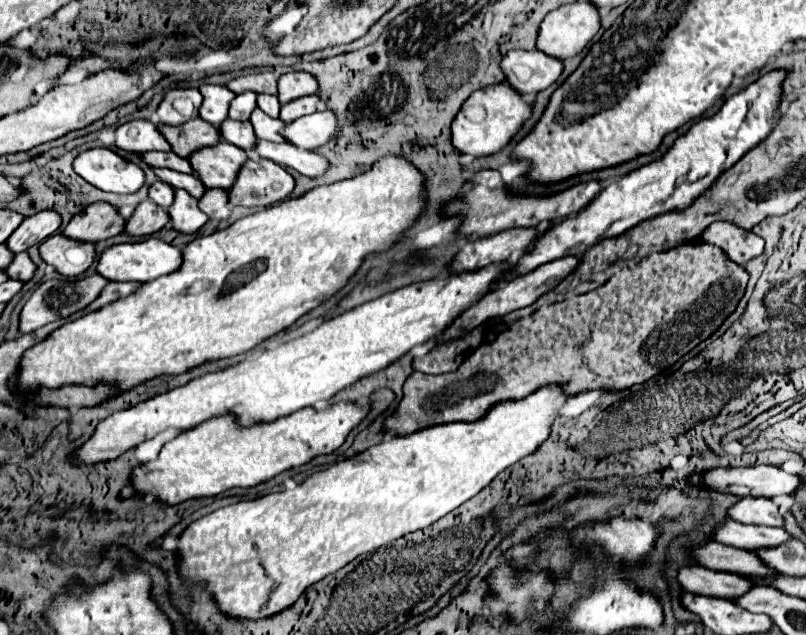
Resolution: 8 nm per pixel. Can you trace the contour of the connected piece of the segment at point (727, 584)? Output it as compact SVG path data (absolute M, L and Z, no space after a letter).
M704 566L682 568L678 580L684 586L684 590L690 590L694 594L730 598L730 600L736 600L738 596L742 596L750 588L754 588L754 582L746 580L740 574L718 572L718 570L710 570Z

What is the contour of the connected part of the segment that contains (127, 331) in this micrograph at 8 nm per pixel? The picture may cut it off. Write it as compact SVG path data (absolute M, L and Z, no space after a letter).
M382 156L380 160L376 160L366 172L354 176L354 178L346 178L346 180L340 180L340 182L334 182L334 184L328 184L328 186L318 186L318 188L312 188L310 192L298 196L298 198L290 198L290 200L284 200L284 202L278 202L274 206L268 206L252 216L246 216L238 222L234 222L232 226L224 228L224 230L216 230L214 234L210 236L202 236L202 238L196 238L192 240L182 256L184 256L184 262L180 266L180 270L176 270L174 274L168 274L168 276L162 276L154 282L146 282L142 284L140 290L136 290L132 296L128 298L122 298L118 302L112 302L92 314L86 314L74 322L68 322L64 326L60 326L58 330L54 330L44 342L36 344L34 348L26 350L26 354L22 356L22 362L20 362L20 376L16 378L14 386L16 388L40 388L40 386L46 386L46 388L60 388L60 386L66 386L66 384L98 384L98 382L114 382L118 386L118 394L130 390L132 386L144 382L144 380L150 380L154 376L160 376L160 374L182 374L206 360L220 360L220 358L230 358L230 356L236 356L236 354L242 354L242 352L248 352L250 348L258 346L262 340L290 328L300 316L304 316L306 312L314 310L316 306L320 306L322 302L326 302L330 296L338 294L346 284L348 280L358 272L358 268L362 266L362 262L366 260L366 256L370 254L378 254L378 252L386 252L390 250L396 242L402 240L402 236L406 234L406 230L410 230L418 220L420 216L426 212L428 208L428 190L426 190L426 176L424 172L420 172L414 164L408 164L406 156Z

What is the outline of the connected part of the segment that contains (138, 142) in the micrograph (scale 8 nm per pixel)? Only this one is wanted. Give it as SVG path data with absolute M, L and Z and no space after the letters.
M132 120L116 130L116 146L128 152L150 152L150 150L170 150L162 132L158 132L158 124L152 120Z

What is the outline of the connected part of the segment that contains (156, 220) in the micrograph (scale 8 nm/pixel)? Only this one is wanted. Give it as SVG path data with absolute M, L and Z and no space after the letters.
M144 200L126 222L126 232L132 236L150 236L162 230L166 224L168 212L164 208L158 208L158 204L154 204L152 200Z

